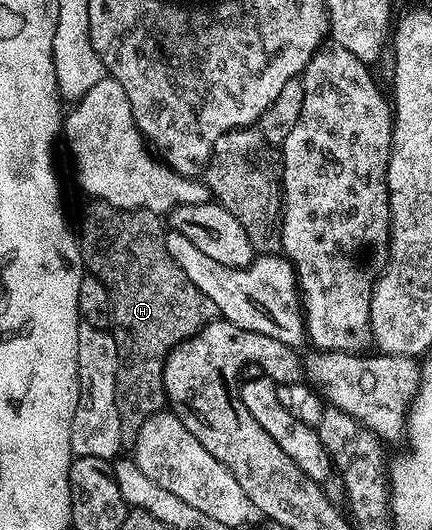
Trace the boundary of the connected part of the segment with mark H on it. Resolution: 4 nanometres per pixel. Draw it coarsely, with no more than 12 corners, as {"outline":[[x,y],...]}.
{"outline":[[99,201],[78,223],[106,285],[118,421],[165,410],[164,366],[218,318],[157,212]]}

